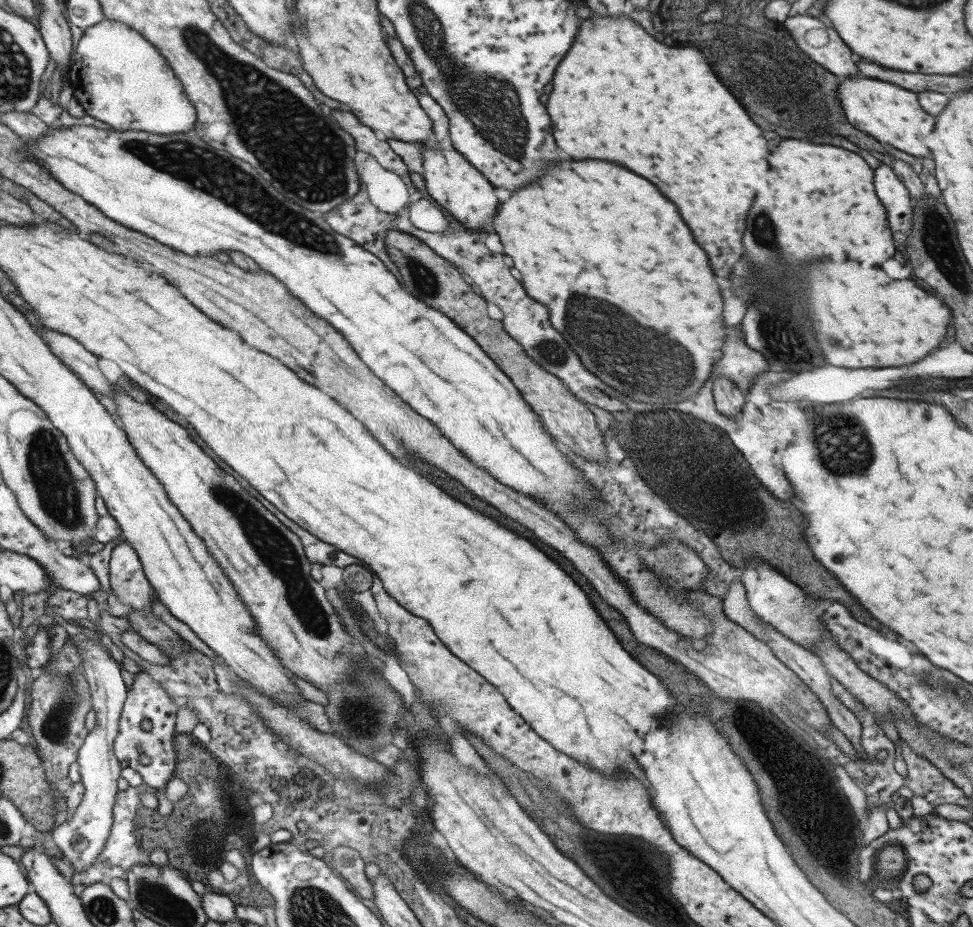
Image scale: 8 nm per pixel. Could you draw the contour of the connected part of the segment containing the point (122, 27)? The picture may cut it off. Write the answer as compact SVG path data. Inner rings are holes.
M103 18L99 24L83 30L81 40L77 40L75 54L71 54L67 80L73 90L73 98L81 104L83 112L95 120L109 124L111 130L139 130L161 136L195 130L195 108L187 100L183 86L177 80L175 72L169 68L167 60L155 50L153 44L143 40L123 22Z

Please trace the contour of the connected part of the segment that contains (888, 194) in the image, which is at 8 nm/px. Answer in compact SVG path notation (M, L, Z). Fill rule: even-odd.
M877 166L873 170L873 188L879 202L887 210L887 222L893 240L905 248L907 236L911 232L911 194L905 184L895 176L891 166Z

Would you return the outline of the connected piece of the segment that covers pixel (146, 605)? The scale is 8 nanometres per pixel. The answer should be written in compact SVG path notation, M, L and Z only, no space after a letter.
M119 534L119 544L111 550L109 558L109 584L117 596L117 602L131 606L133 610L147 616L151 612L151 600L157 598L155 588L149 584L137 552Z

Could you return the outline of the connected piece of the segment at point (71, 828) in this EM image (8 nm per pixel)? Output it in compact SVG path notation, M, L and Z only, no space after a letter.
M83 630L81 634L73 636L75 646L81 652L81 660L83 660L83 676L89 684L89 692L91 692L91 710L95 712L95 726L93 730L85 736L85 742L81 746L81 750L77 752L77 766L79 766L79 776L81 776L81 784L85 788L81 804L77 806L75 814L63 822L61 826L53 828L53 840L57 840L57 846L63 854L63 858L71 864L75 874L87 872L87 868L97 860L99 852L105 846L105 840L109 836L111 824L113 824L113 802L115 802L115 794L117 794L117 780L121 778L119 774L119 762L113 756L113 740L117 738L119 732L119 716L121 716L121 708L125 702L125 692L127 688L123 686L123 680L119 676L121 666L109 656L109 652L101 646L99 638L95 634L89 636L87 630Z

